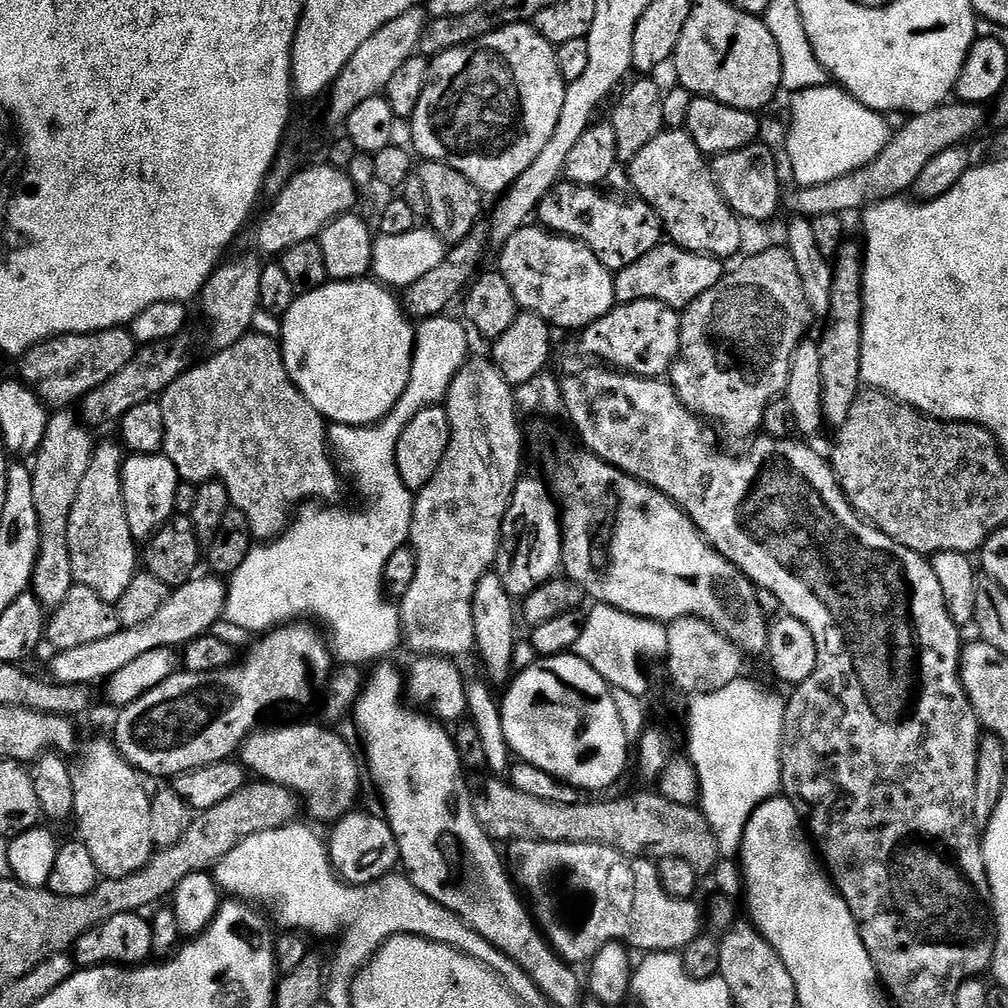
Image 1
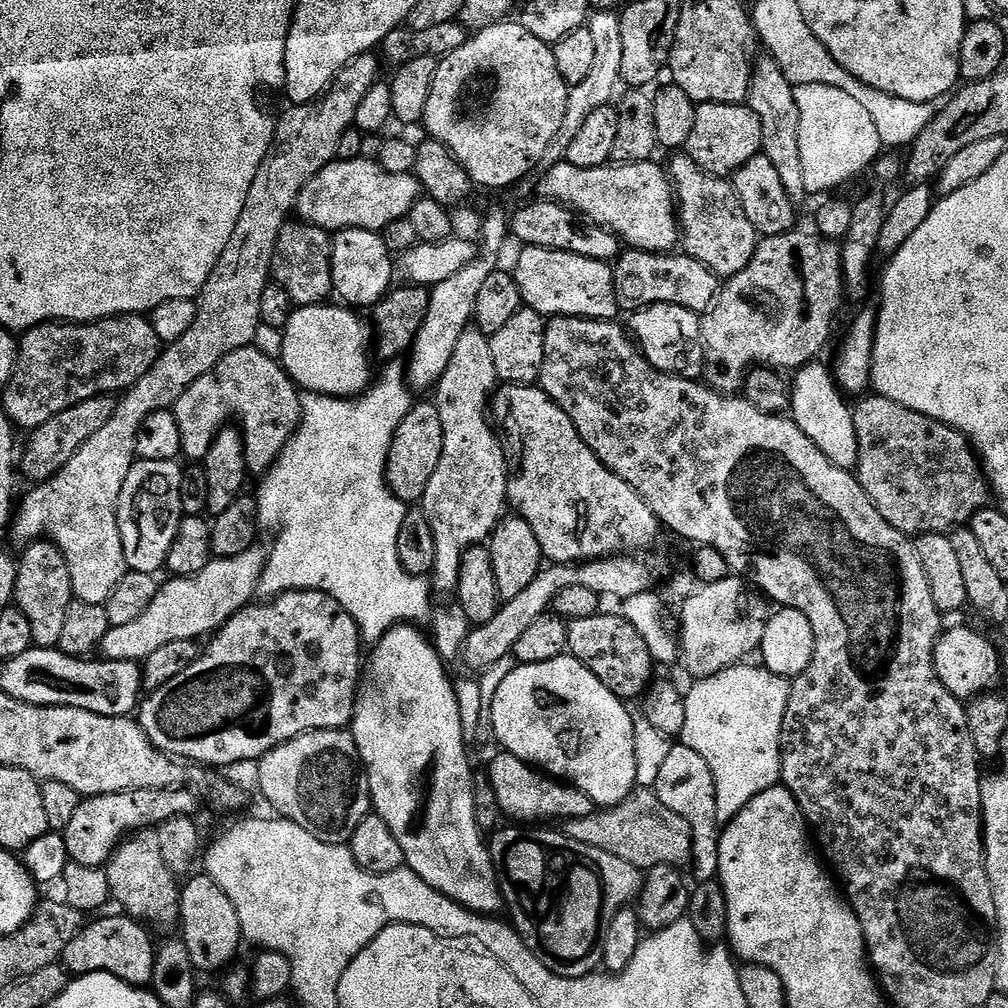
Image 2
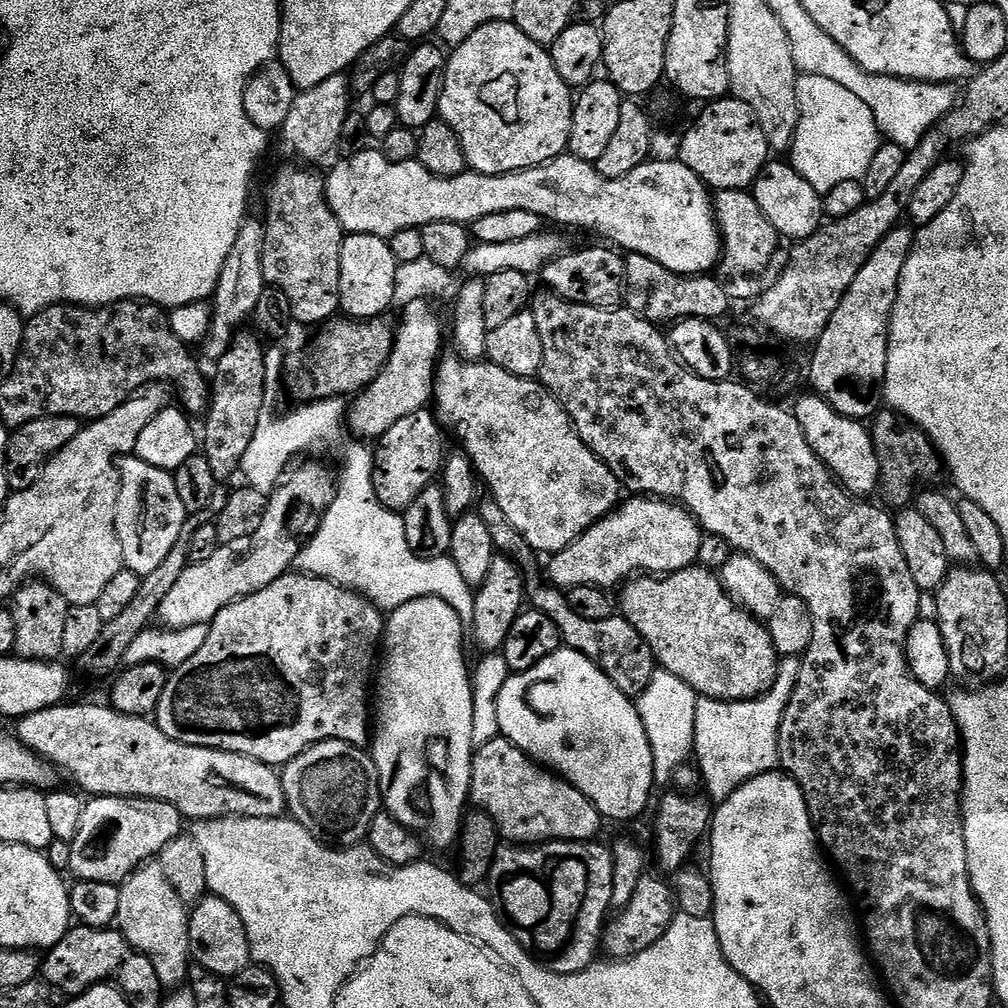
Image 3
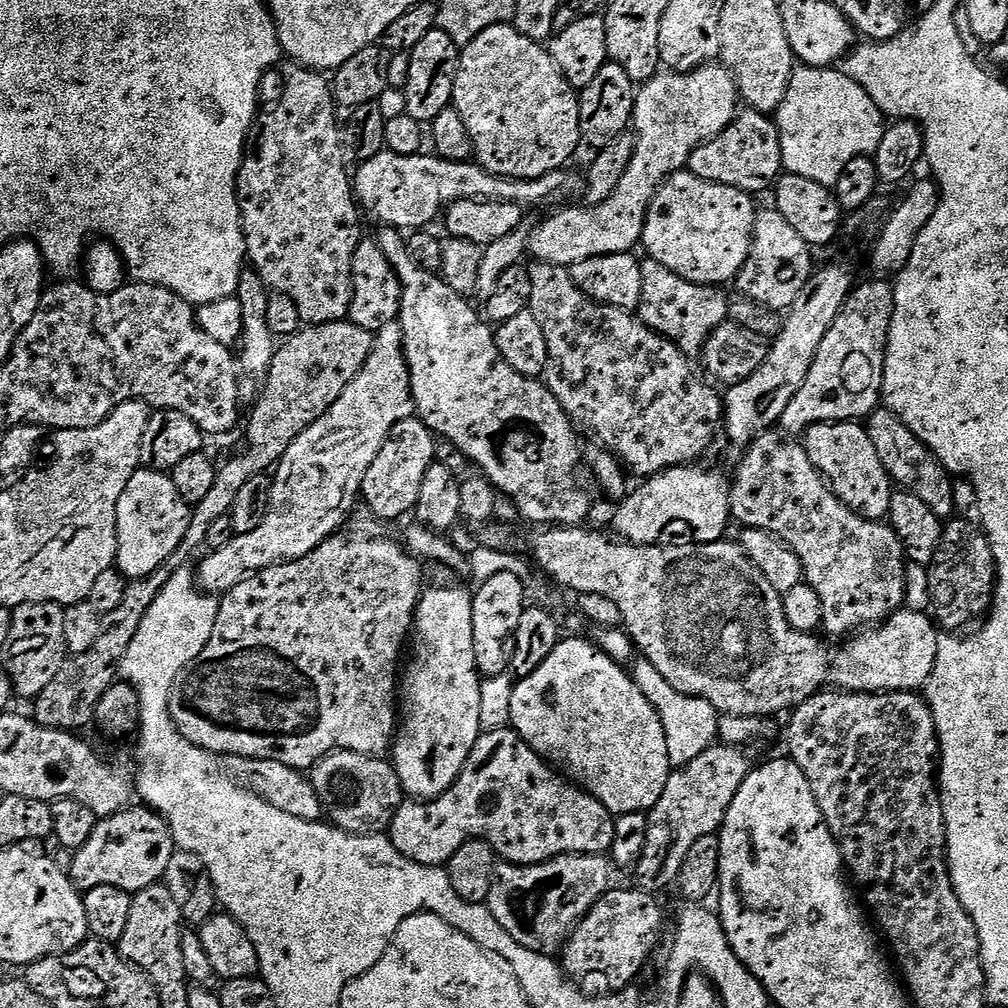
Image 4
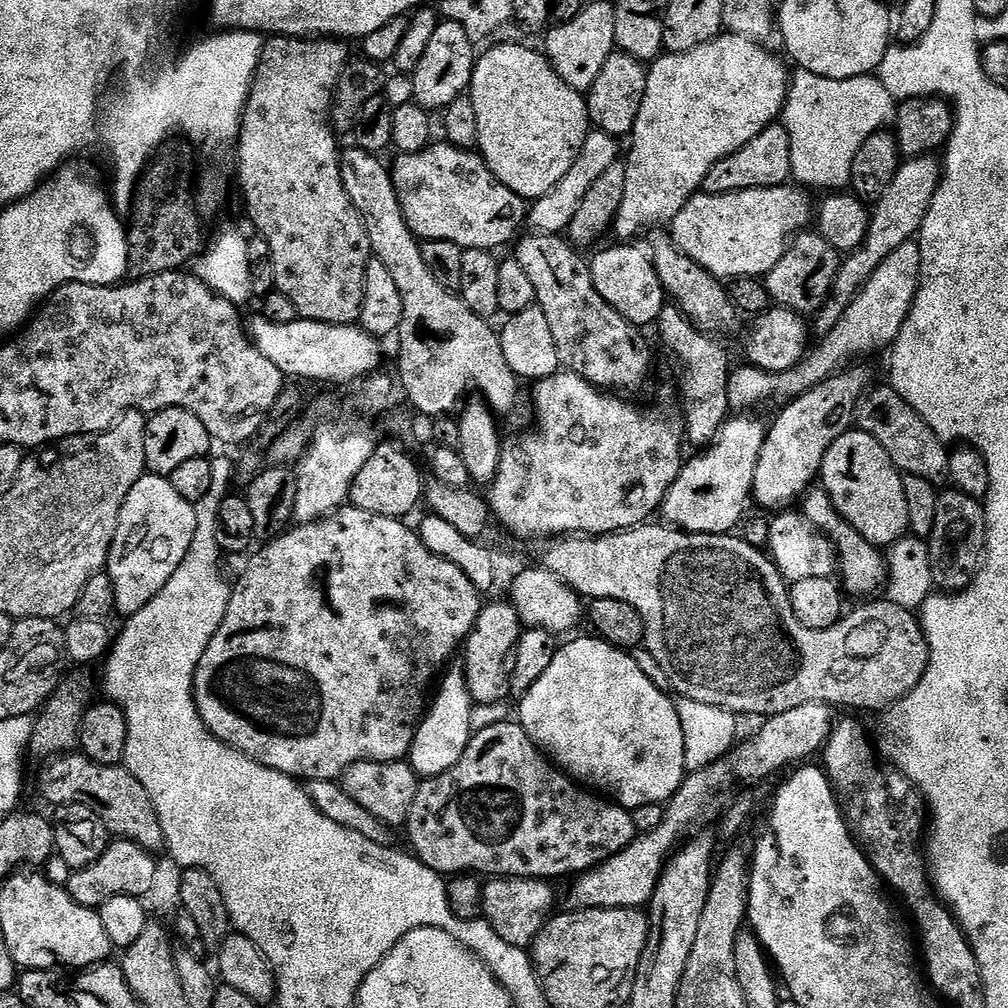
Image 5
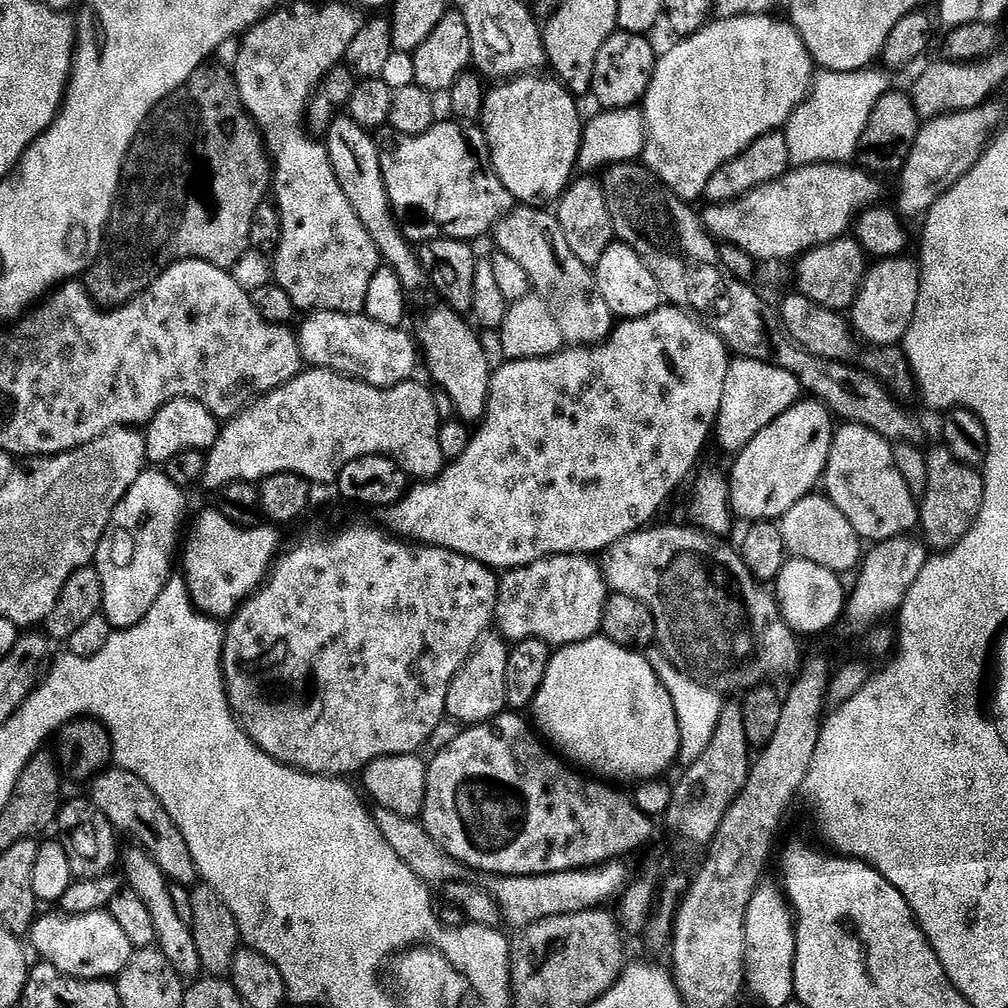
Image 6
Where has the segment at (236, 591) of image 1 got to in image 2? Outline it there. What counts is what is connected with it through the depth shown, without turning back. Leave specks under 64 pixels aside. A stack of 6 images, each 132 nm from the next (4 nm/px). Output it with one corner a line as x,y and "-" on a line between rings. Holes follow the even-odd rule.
390,360
383,367
384,369
381,372
379,369
378,375
375,377
374,383
369,387
368,391
362,392
358,396
341,398
339,396
313,396
308,394
301,399
300,425
296,428
296,432
290,438
288,445
282,450
282,454
273,462
272,469
264,473
262,479
259,481
259,484
261,483
260,489
254,492
257,525
263,531
265,528
268,532
280,532
276,536
276,541
272,544
272,549
270,547
267,549
258,592
264,598
283,596
286,592
325,592
326,594
330,594
330,598
334,598
339,602
350,614
350,618
354,618
354,622
360,628
363,643
368,646
375,645
376,641
383,638
392,628
397,626
425,626
424,624
428,624
432,620
430,639
436,645
436,653
446,662
452,662
452,660
456,662
460,660
460,651
463,650
464,643
470,631
468,620
455,607
444,608
441,612
435,612
432,609
434,589
431,583
425,577
411,576
402,566
398,558
396,539
400,533
400,520
396,518
394,520
380,520
380,512
397,512
397,514
400,514
406,508
404,503
389,490
388,479
384,475
386,474
386,462
388,461
390,442
394,438
398,426
402,426
402,418
406,418
406,414
410,414
414,403
413,393
406,383
405,365
400,360

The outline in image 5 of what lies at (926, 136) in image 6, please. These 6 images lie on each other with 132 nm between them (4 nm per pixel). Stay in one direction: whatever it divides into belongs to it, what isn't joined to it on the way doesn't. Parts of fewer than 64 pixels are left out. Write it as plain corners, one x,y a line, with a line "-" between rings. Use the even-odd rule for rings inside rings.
923,154
905,159
897,168
890,186
886,186
881,196
875,197
868,217
868,229
859,248
841,259
840,266
836,269
836,281
832,283
832,291
815,313
817,333
823,334
832,329
870,274
894,249
919,233
928,207
932,204
932,195
940,182
942,164
934,157
936,156
932,154

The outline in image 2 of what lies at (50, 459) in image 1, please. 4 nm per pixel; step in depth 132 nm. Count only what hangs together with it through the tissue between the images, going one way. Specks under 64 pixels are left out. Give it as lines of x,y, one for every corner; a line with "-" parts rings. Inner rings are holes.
47,538
35,540
18,556
16,566
15,607
26,614
30,622
32,642
38,648
56,648
62,638
62,629
66,623
66,610
70,610
72,601
72,583
70,582
70,566
66,566
66,558
62,550

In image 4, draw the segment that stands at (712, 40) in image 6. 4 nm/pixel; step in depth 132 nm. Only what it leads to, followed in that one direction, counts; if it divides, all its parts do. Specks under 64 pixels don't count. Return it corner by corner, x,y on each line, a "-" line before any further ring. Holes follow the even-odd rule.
713,62
703,68
695,68
693,72
661,71
639,85
636,93
636,109
632,111
636,149
634,158
630,158
630,166
626,166
626,174
622,174
622,182
618,182
618,190
606,202
580,208
564,208
556,212
537,232
530,236
530,252
536,260
557,264
568,268
578,262
586,262
586,258
632,252
641,243
644,235
644,223
648,217
648,206
658,191
675,172
687,169
690,154
698,146
718,138
726,126
738,115
738,89
732,73
719,63

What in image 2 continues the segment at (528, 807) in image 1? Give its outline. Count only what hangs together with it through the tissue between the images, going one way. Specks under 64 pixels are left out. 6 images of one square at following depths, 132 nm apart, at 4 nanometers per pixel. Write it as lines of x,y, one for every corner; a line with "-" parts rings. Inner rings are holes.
637,786
630,795
622,798
622,802
594,810
586,818
567,821
562,831
574,838
574,842
586,842
586,846
594,846
594,850
606,850
606,854
614,854
641,870
650,870
654,866
674,866
684,870
692,862
689,823
660,802
658,794
651,788

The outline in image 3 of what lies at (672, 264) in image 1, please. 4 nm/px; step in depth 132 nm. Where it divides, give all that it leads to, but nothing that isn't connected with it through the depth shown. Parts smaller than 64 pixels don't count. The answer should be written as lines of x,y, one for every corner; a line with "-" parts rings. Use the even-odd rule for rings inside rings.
637,252
624,256
624,304
643,320
657,326
668,326
686,318
716,322
719,316
727,314
730,307
726,290
722,290
715,275
683,276
674,270
666,270
666,266
654,262
654,258
646,258
646,254

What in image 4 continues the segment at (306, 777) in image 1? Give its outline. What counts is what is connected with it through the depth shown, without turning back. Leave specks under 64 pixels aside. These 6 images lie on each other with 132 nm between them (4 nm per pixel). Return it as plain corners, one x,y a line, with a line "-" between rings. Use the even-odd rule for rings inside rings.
332,752
324,756
310,770
310,779
320,799
323,815
335,827
342,829
343,832
353,832
355,836
387,833
394,814
406,799
406,793
400,787
400,779
395,767
387,759
363,756
357,752

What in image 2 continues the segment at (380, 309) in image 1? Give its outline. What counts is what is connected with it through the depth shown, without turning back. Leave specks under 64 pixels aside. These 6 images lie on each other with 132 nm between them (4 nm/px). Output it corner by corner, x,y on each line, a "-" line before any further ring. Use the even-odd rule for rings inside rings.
332,302
315,304
309,308
297,307
288,319
288,324
282,330
284,341
280,344
279,359
284,365
285,372
292,379
297,389
313,396
339,396
351,398
368,391
374,380
374,368
368,361
370,356
370,332
364,329
357,313
347,306
337,306

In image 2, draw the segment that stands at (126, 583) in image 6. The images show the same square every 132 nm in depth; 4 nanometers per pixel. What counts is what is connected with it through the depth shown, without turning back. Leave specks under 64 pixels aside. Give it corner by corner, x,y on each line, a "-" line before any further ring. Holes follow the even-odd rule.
137,459
133,464
130,474
124,483
124,495
122,497
122,531
124,533
124,543
130,546
130,568
131,571
141,572
142,574
156,574
159,573
159,568
163,569
168,562
168,555
170,554
170,546
174,546
174,534
178,534
178,526
184,516
182,510
182,498
180,497
180,487
182,486
182,478
180,473
182,471
181,465
176,460
142,460

